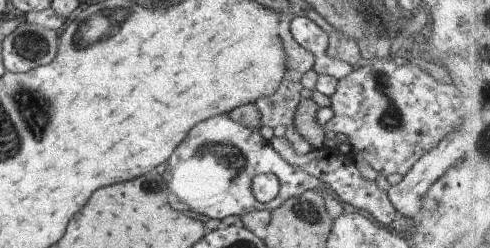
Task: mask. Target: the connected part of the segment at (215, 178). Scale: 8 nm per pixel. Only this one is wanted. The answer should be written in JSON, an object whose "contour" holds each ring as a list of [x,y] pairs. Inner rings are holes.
{"contour":[[[227,114],[215,116],[208,120],[193,126],[193,129],[185,136],[185,139],[173,151],[169,163],[167,163],[167,171],[165,171],[165,181],[169,187],[169,203],[173,209],[187,213],[197,213],[197,215],[205,215],[205,217],[223,219],[229,215],[244,216],[253,210],[274,210],[284,201],[292,197],[299,197],[305,194],[307,190],[315,190],[320,185],[320,181],[310,173],[302,169],[292,166],[285,161],[281,155],[273,149],[269,141],[265,140],[259,130],[255,128],[243,127],[241,123],[233,121]],[[259,174],[273,174],[280,181],[280,190],[278,197],[270,202],[261,203],[255,199],[252,190],[252,181]]]}

